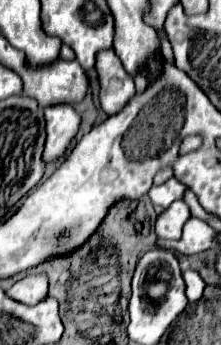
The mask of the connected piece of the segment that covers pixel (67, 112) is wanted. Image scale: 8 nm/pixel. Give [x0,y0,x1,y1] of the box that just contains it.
[44,104,80,160]

